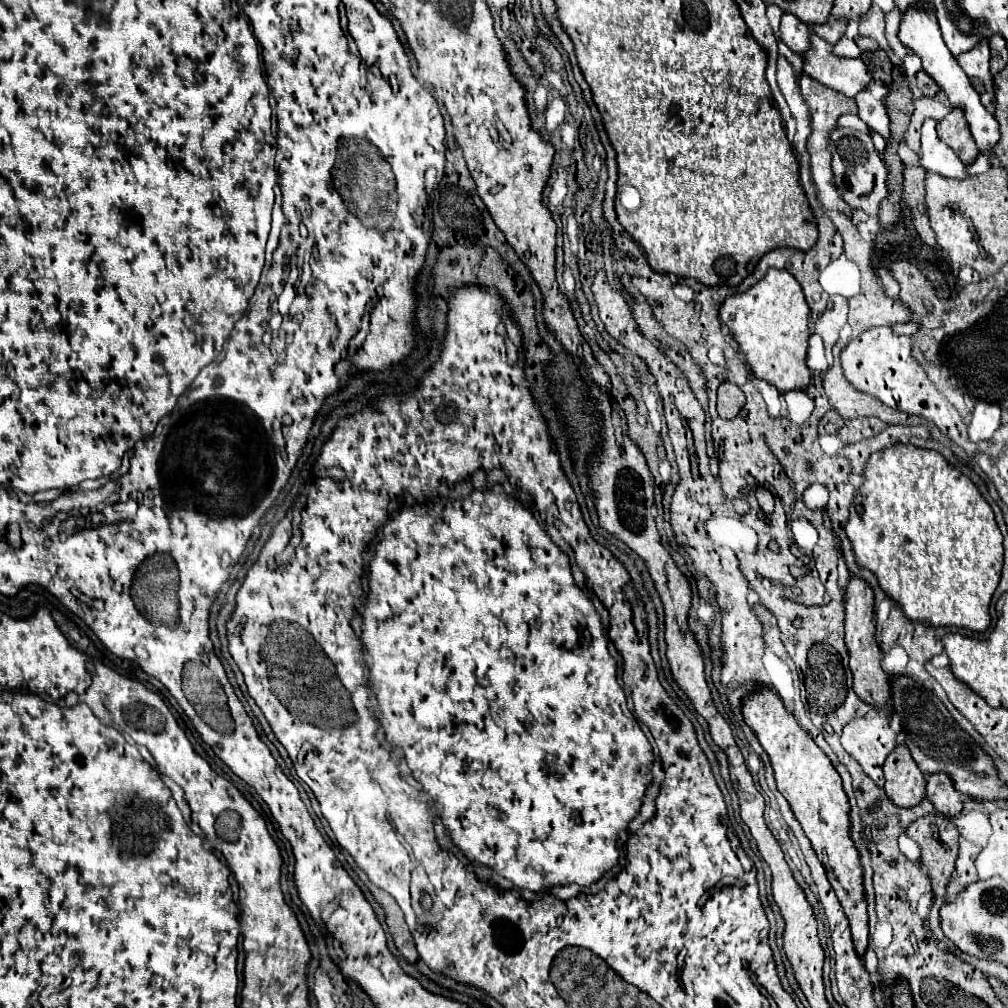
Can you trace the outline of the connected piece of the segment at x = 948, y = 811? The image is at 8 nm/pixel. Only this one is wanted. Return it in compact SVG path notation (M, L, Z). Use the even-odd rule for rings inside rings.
M943 772L929 774L927 778L927 798L933 802L935 810L947 818L957 816L963 810L961 794L955 790L951 778Z

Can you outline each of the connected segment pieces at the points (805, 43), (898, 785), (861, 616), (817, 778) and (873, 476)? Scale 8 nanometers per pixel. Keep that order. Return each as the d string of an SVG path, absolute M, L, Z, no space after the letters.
M783 14L783 18L781 18L781 40L793 52L803 54L811 48L811 26L801 22L793 14Z
M897 746L887 758L885 766L885 792L895 806L911 808L925 798L925 776L909 754L907 746Z
M851 576L845 586L845 644L851 656L851 672L853 672L853 690L855 694L873 704L875 708L885 708L885 702L889 700L889 682L887 674L881 668L881 648L877 642L877 628L875 628L875 610L873 610L873 590L869 584L859 578Z
M759 692L743 704L745 722L755 730L761 746L771 758L771 766L777 780L777 790L789 802L795 818L799 820L805 836L809 838L819 862L827 872L841 908L849 920L851 938L859 958L865 956L869 946L869 926L867 926L867 902L863 890L863 868L859 860L857 846L849 834L849 800L841 786L841 778L823 750L813 742L809 734L801 730L791 712L787 712L783 700L775 692Z
M895 444L893 448L885 448L881 452L871 454L867 468L865 468L865 482L859 488L861 496L855 496L851 502L851 516L847 522L847 536L853 544L857 562L865 568L869 568L877 580L879 586L885 590L885 594L889 598L893 598L903 612L907 612L907 616L911 616L911 620L923 620L925 624L935 624L935 626L961 626L961 628L971 628L971 630L985 630L991 624L991 614L989 614L989 604L991 604L991 596L999 584L999 576L1001 576L1001 566L1003 566L1003 534L997 526L993 508L989 506L989 502L981 496L979 488L973 484L971 478L967 478L959 468L951 466L941 452L937 450L927 450L927 448L917 448L913 444Z

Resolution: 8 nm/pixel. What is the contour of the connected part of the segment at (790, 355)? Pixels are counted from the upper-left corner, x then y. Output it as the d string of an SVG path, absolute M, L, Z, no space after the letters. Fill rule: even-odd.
M771 268L761 282L741 294L733 294L723 302L719 316L731 328L741 350L751 362L751 370L759 380L779 388L781 394L789 390L805 390L811 382L807 368L807 340L809 330L809 304L801 284L787 270Z

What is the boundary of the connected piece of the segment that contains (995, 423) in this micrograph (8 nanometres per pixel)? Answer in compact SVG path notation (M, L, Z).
M977 402L975 410L973 410L971 424L969 424L971 440L973 442L989 440L999 426L1001 426L1001 408L999 408L999 404Z

